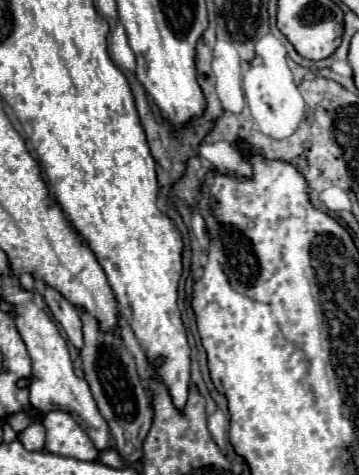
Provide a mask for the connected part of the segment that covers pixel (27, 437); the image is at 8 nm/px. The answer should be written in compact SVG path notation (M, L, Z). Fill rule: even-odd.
M23 430L23 434L19 434L17 438L27 450L43 450L45 430Z

